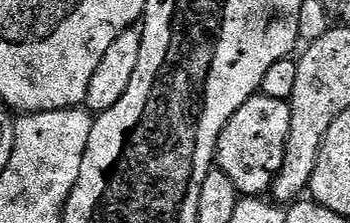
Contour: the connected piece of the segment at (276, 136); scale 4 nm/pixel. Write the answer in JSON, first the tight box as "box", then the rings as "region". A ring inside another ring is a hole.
{"box":[218,94,291,197],"region":[[[263,94],[252,96],[243,107],[232,116],[227,126],[221,131],[218,151],[225,156],[226,162],[239,165],[241,176],[234,177],[238,191],[246,197],[260,197],[268,193],[273,186],[273,179],[279,174],[285,157],[285,147],[291,130],[291,110],[288,103]],[[265,192],[265,193],[261,193]]]}

